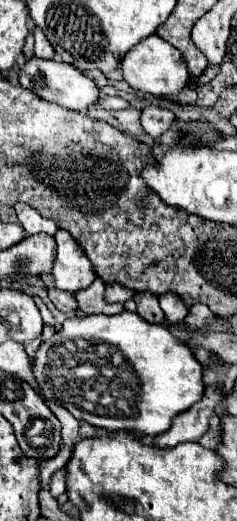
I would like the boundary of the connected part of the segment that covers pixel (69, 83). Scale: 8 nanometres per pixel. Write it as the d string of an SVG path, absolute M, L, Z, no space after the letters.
M32 57L20 71L20 85L24 89L30 89L44 101L58 103L60 107L78 111L78 113L86 113L92 105L98 105L98 99L100 99L100 87L96 85L96 81L84 75L82 71L78 71L76 67L66 65L64 61L44 61L44 59Z

